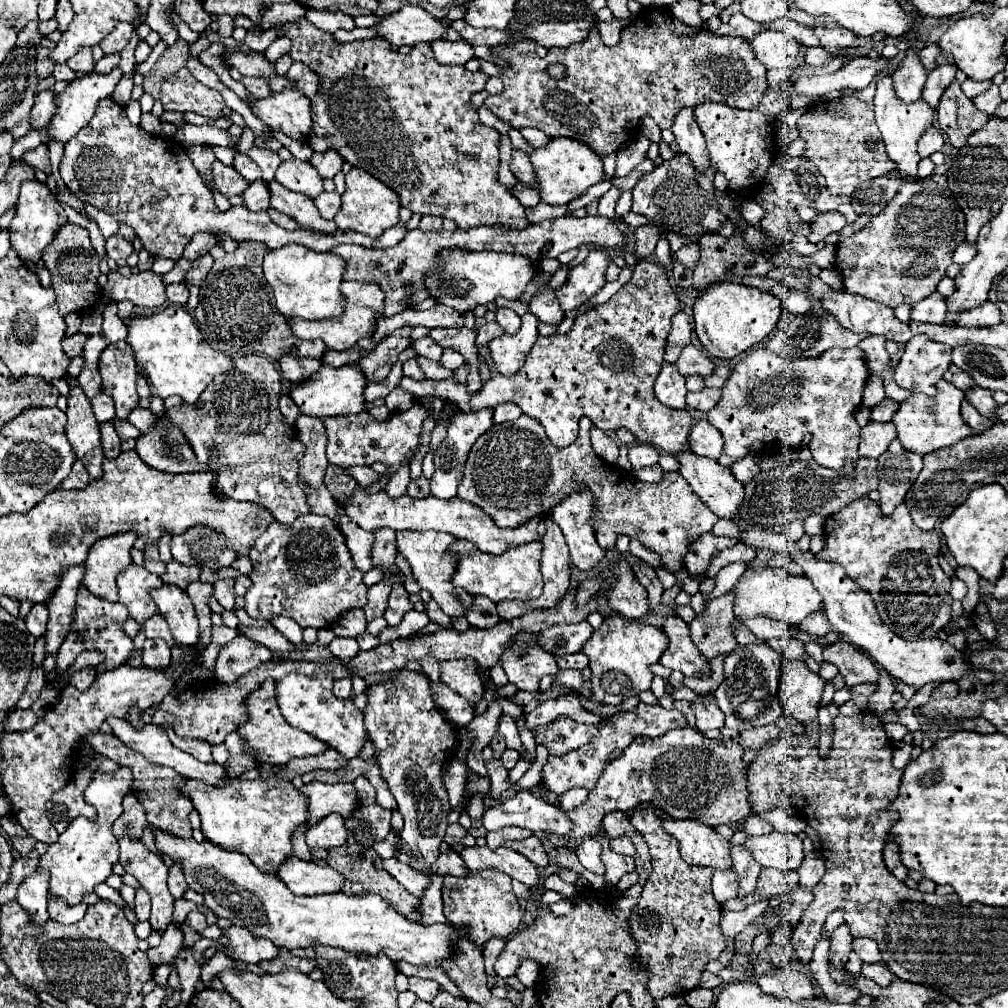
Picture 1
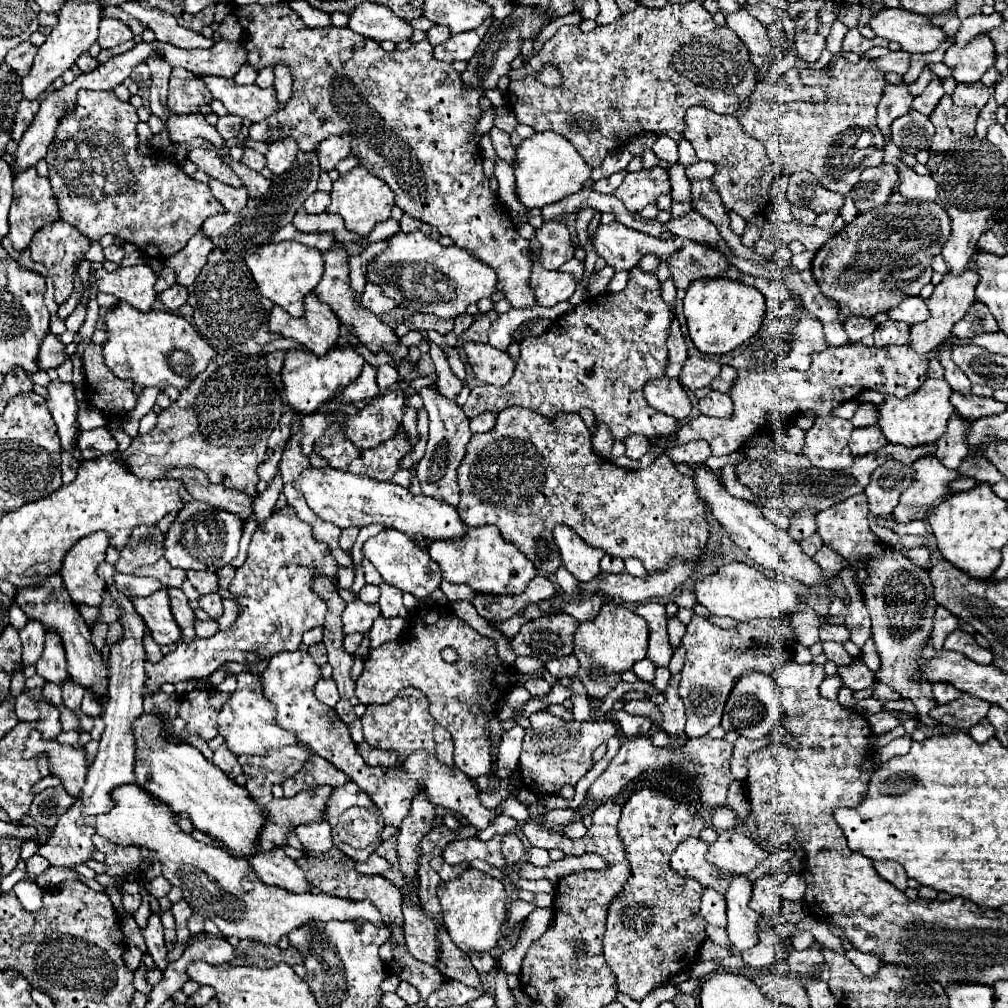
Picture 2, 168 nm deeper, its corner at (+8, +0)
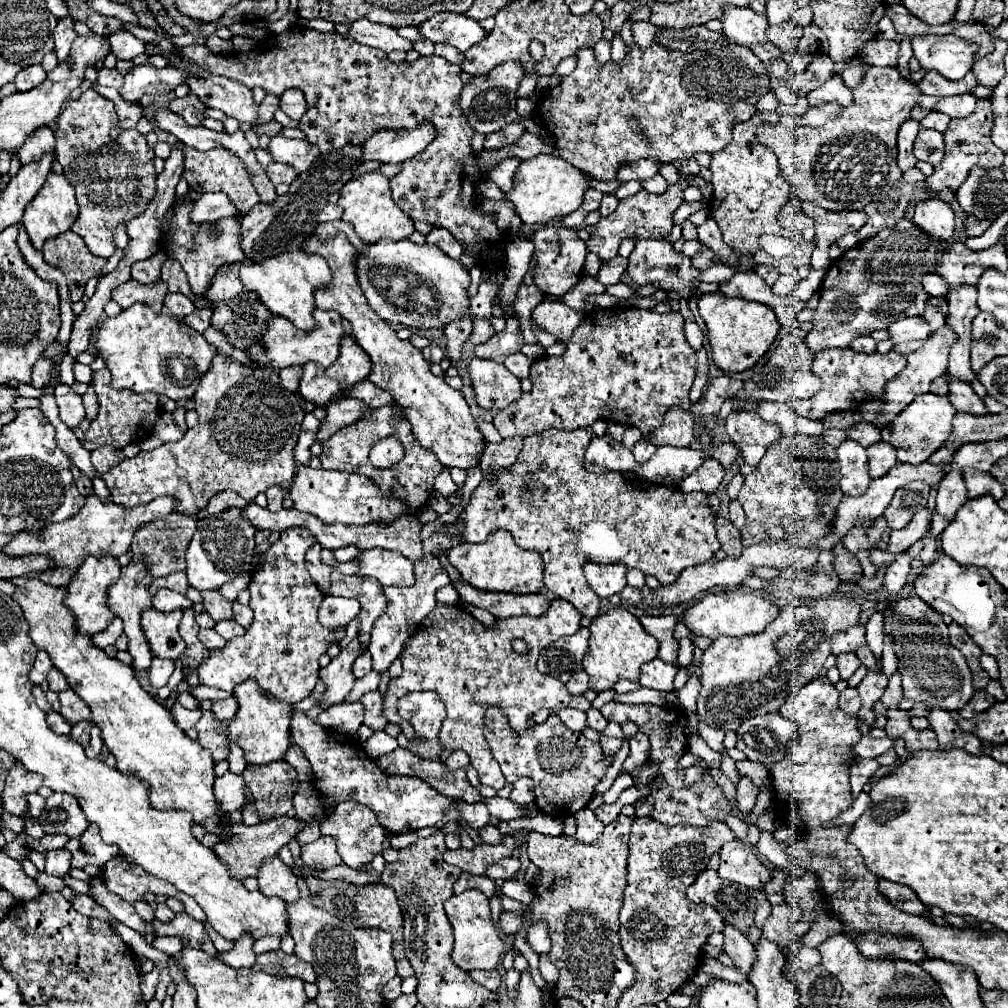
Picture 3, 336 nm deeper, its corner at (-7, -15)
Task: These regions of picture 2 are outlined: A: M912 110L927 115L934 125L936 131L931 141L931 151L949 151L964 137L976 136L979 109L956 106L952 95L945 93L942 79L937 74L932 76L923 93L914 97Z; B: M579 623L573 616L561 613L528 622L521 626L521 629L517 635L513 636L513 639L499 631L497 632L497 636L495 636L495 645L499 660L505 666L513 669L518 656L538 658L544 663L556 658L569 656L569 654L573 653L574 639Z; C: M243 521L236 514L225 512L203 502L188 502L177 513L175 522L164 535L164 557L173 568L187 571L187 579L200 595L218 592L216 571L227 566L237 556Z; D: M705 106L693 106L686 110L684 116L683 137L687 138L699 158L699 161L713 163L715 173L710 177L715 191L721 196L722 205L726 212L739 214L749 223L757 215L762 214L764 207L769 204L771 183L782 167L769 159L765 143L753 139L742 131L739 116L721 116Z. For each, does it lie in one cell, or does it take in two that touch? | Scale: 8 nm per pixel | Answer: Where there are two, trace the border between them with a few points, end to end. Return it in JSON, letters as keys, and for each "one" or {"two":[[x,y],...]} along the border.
{"A":{"two":[[945,94],[938,100],[928,117]]},"B":"one","C":{"two":[[187,571],[189,569],[203,570],[206,568],[215,571]]},"D":"one"}

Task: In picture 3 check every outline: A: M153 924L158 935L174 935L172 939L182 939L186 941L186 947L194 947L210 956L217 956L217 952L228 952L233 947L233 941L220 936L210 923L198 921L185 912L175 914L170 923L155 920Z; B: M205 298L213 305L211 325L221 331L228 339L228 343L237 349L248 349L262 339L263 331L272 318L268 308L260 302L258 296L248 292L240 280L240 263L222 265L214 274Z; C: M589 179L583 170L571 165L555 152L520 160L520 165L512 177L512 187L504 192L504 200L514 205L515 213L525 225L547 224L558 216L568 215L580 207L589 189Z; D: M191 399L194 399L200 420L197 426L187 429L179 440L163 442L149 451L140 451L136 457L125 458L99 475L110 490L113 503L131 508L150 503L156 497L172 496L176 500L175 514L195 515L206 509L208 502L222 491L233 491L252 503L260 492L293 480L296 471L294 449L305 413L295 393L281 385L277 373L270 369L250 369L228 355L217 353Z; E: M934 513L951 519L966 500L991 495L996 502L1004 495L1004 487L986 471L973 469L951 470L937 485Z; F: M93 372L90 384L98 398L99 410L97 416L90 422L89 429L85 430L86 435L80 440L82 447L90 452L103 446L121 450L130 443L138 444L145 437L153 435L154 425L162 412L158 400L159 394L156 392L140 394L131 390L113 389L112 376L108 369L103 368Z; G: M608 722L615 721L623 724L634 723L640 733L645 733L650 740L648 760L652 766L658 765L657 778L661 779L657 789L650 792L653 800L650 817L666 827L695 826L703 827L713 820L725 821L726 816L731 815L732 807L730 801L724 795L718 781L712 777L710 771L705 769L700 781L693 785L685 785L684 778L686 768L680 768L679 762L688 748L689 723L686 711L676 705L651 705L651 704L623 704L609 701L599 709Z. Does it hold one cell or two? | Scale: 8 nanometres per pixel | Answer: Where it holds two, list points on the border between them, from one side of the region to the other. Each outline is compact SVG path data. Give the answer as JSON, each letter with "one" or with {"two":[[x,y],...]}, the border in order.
{"A":{"two":[[205,922],[204,928],[217,951]]},"B":"one","C":"one","D":"one","E":{"two":[[962,471],[963,483],[966,494],[969,497]]},"F":"one","G":"one"}

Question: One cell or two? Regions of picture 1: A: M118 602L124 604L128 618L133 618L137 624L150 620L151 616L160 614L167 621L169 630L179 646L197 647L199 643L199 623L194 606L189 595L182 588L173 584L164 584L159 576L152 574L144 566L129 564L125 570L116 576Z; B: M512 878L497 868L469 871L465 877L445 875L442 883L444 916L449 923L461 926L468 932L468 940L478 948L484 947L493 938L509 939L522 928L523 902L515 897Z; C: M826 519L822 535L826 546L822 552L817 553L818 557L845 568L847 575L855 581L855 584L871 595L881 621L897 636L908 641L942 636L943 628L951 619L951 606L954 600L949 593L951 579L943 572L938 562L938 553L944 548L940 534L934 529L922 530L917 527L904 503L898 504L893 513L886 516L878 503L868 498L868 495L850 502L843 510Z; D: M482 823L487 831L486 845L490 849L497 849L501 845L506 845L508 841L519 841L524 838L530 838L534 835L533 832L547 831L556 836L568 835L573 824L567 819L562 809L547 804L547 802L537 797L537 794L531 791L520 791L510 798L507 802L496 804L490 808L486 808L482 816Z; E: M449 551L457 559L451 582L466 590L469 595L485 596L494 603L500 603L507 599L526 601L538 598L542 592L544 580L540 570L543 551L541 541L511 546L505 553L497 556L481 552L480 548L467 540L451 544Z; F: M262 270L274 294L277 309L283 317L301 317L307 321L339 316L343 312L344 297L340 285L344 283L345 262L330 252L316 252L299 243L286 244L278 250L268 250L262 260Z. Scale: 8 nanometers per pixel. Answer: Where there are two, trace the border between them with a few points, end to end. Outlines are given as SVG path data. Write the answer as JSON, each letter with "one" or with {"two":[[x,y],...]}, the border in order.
{"A":{"two":[[164,584],[153,588],[148,593],[155,605],[156,612]]},"B":"one","C":"one","D":{"two":[[533,831],[517,826],[506,826],[487,833]]},"E":"one","F":"one"}

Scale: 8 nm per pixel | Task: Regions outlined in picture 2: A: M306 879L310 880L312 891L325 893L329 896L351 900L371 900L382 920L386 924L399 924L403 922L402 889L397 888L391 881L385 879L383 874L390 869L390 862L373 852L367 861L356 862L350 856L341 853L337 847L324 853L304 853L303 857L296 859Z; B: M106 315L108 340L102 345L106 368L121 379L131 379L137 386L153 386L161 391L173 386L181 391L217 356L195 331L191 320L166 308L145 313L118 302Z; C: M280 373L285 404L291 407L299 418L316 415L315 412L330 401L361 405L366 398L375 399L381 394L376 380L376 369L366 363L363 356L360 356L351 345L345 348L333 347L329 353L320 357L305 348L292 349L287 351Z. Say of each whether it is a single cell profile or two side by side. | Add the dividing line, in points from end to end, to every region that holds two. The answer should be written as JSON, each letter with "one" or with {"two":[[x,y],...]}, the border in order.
{"A":{"two":[[356,862],[354,867],[358,872],[382,875]]},"B":"one","C":{"two":[[366,363],[361,368],[359,375],[334,400]]}}

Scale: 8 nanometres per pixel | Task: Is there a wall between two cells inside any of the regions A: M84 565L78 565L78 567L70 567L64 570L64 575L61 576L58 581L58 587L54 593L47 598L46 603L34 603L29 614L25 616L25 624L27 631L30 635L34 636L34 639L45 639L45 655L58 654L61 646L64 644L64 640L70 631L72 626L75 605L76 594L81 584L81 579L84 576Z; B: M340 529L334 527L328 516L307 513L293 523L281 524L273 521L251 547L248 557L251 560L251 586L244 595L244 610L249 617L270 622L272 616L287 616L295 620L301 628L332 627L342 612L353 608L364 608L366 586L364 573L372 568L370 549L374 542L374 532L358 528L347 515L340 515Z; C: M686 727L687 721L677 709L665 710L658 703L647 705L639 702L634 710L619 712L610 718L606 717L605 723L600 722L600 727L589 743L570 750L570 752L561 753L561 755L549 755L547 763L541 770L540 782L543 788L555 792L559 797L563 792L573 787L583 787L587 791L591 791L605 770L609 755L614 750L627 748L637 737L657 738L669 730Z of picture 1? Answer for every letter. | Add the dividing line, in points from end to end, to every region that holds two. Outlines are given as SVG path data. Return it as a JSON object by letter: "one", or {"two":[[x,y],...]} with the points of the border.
{"A":{"two":[[46,603],[48,620],[44,636]]},"B":{"two":[[340,529],[352,561],[363,573]]},"C":"one"}

